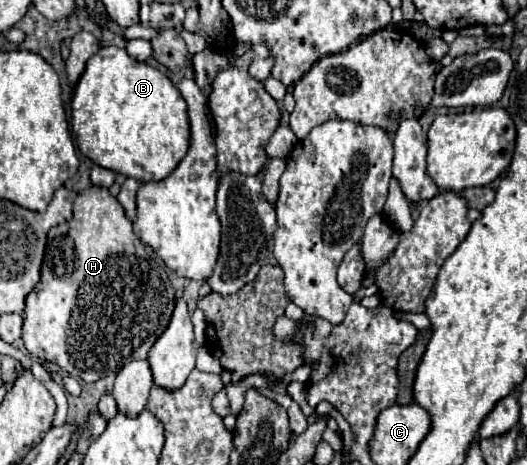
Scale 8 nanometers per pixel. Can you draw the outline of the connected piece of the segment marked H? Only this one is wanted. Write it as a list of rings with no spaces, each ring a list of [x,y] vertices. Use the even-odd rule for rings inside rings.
[[[90,187],[82,193],[78,193],[76,201],[74,201],[74,217],[68,223],[68,227],[52,227],[48,233],[48,245],[46,245],[46,255],[44,255],[44,263],[42,263],[42,279],[36,285],[36,289],[28,295],[26,299],[26,313],[24,313],[24,327],[22,327],[22,341],[24,347],[28,349],[28,353],[32,357],[56,363],[62,371],[84,379],[86,383],[98,381],[102,377],[106,377],[108,373],[118,373],[120,367],[124,367],[126,363],[130,363],[132,359],[146,359],[150,347],[156,343],[156,339],[162,335],[164,327],[168,327],[168,319],[172,317],[172,307],[176,305],[176,297],[174,297],[174,287],[166,275],[164,265],[160,265],[156,261],[154,255],[146,253],[146,245],[134,235],[132,229],[132,221],[126,219],[122,205],[118,203],[116,197],[112,197],[108,193],[108,189],[102,187]]]

